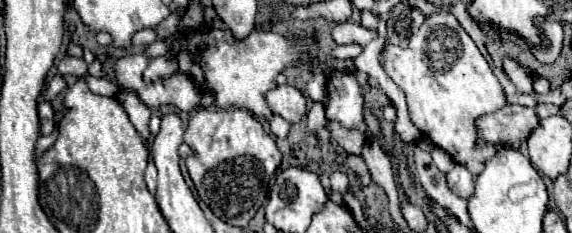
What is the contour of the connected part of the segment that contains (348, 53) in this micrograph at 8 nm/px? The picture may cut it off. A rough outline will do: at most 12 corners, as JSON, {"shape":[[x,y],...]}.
{"shape":[[338,45],[332,59],[352,61],[362,53],[360,45]]}

